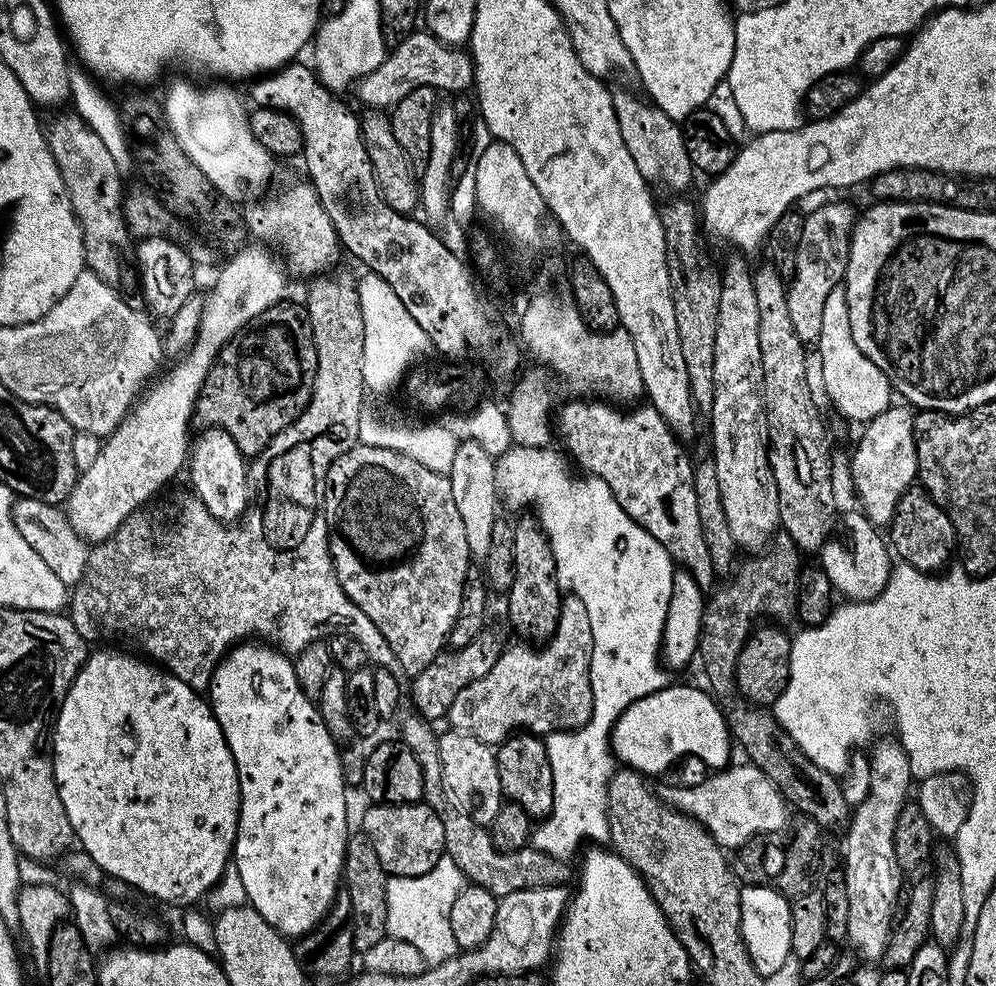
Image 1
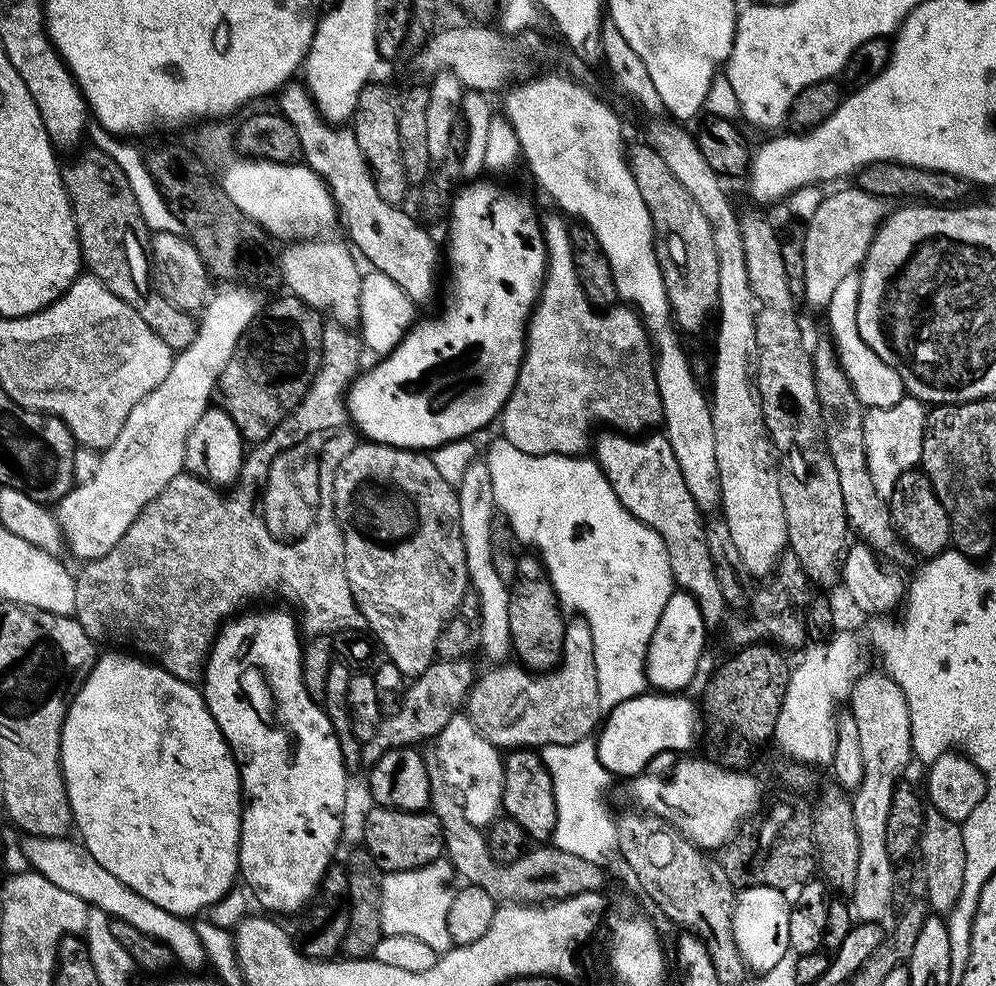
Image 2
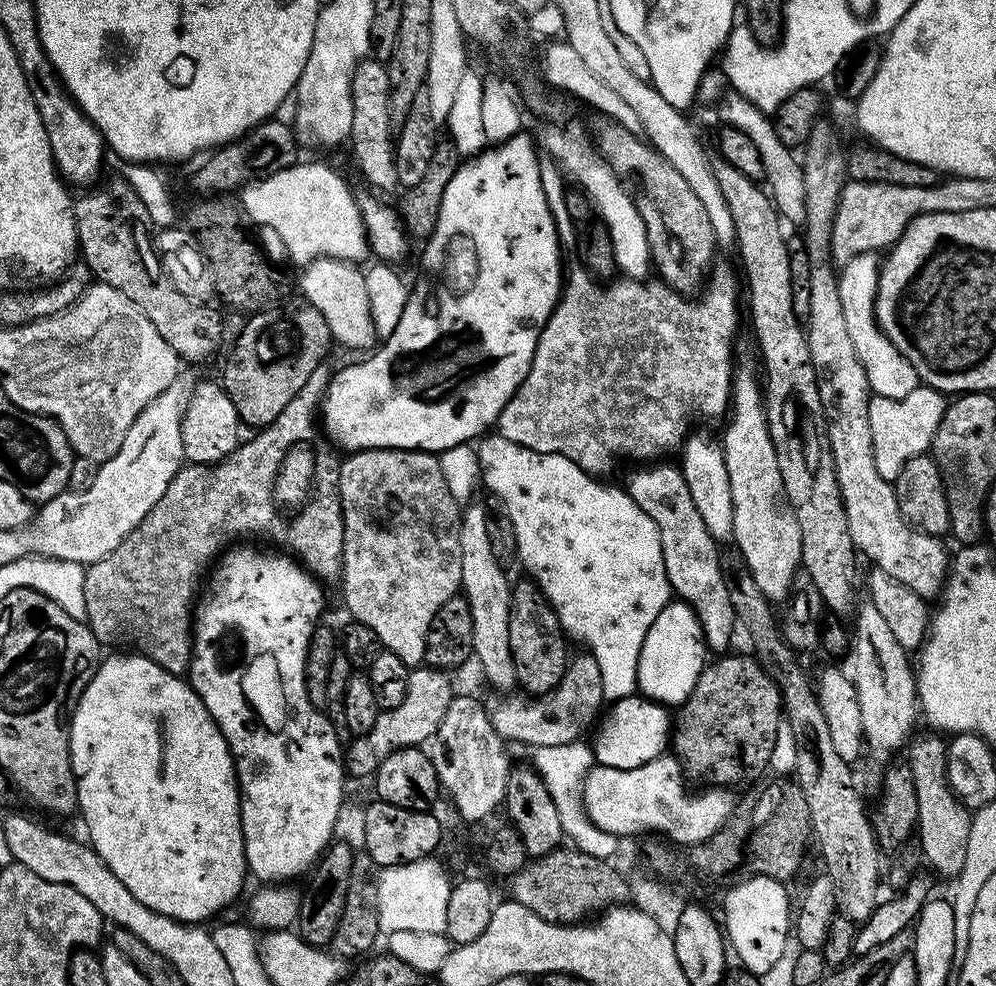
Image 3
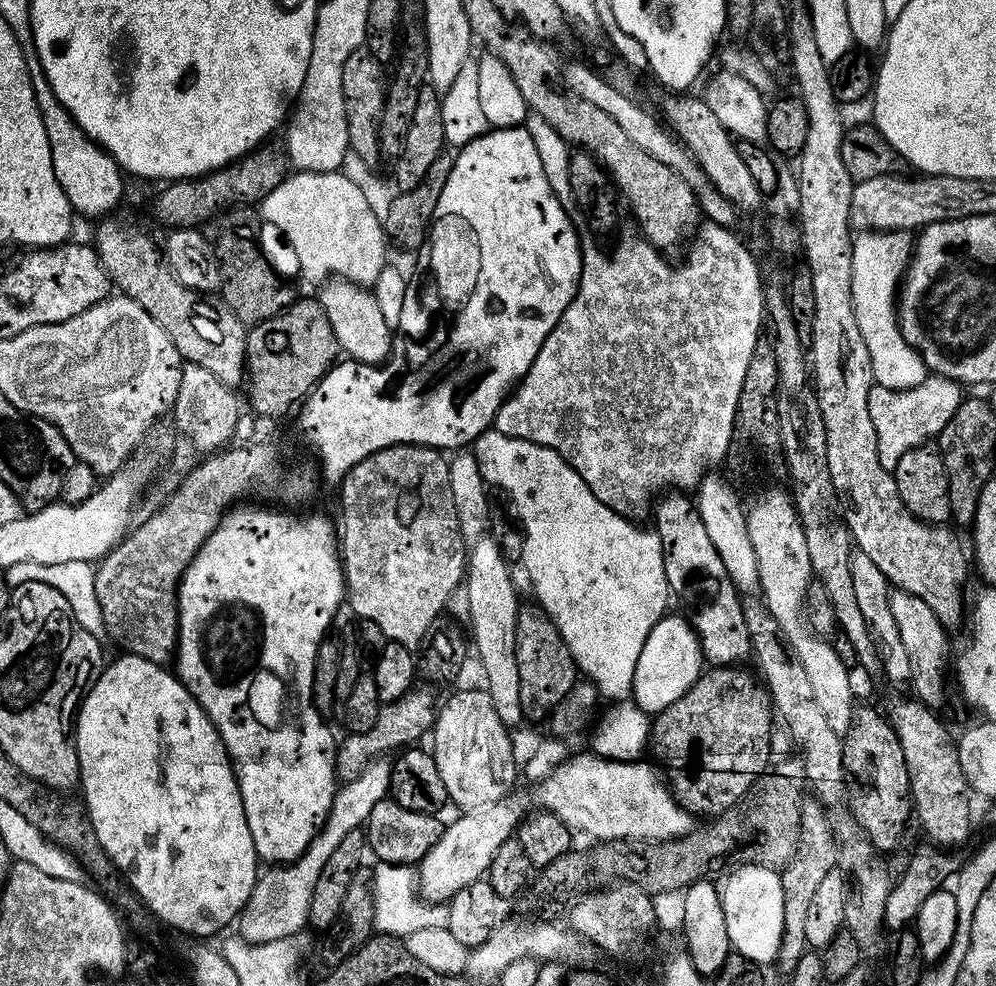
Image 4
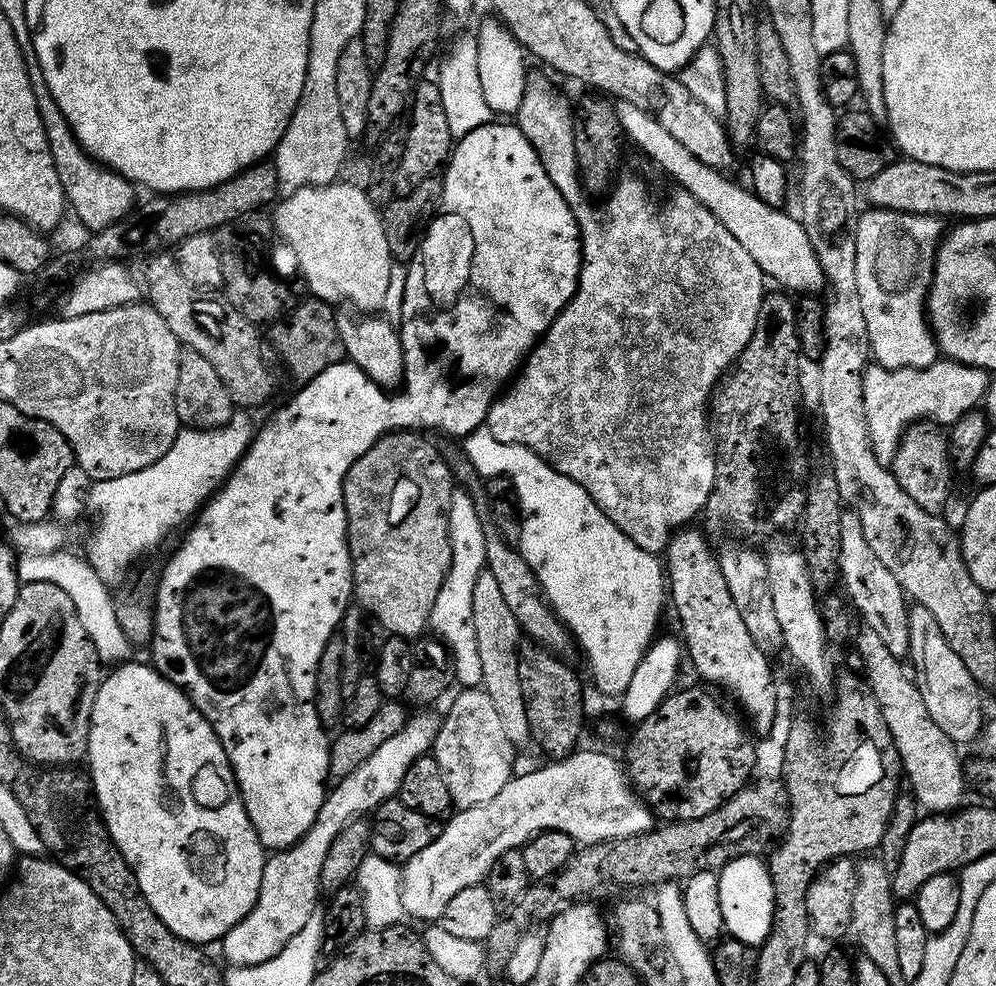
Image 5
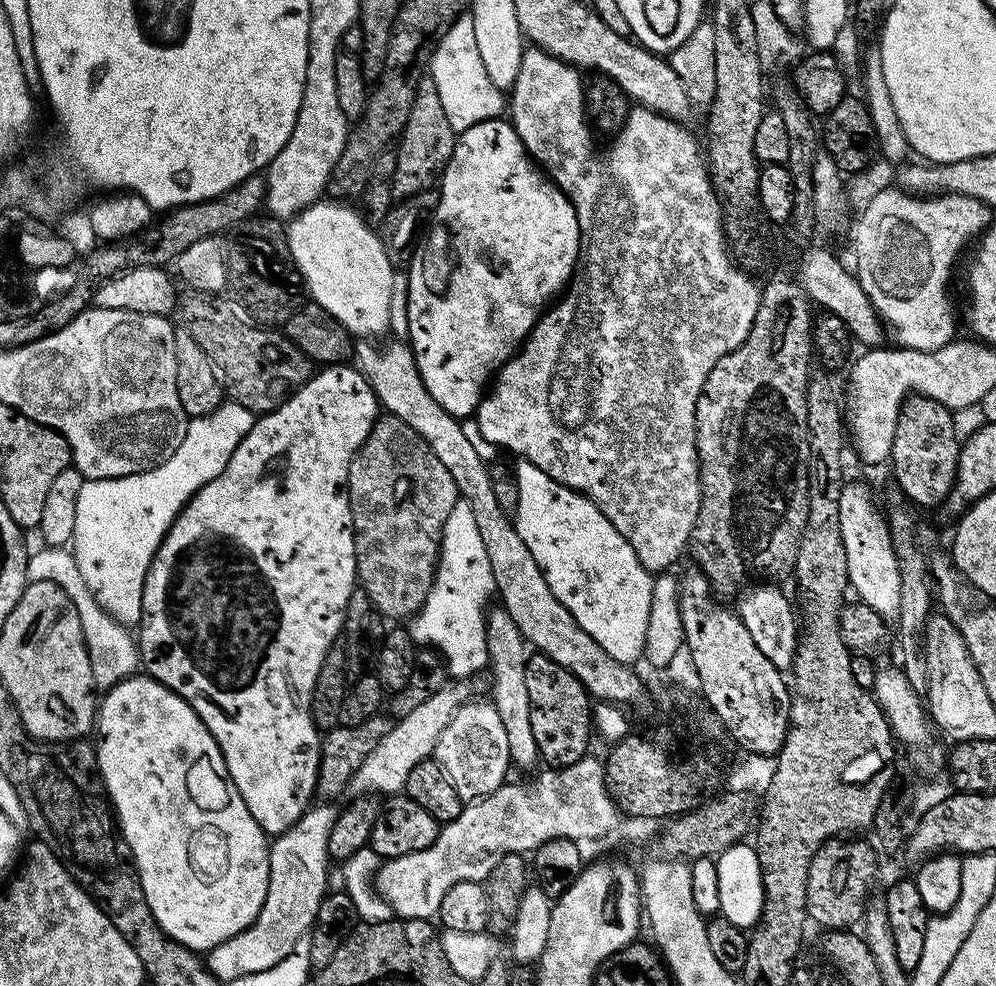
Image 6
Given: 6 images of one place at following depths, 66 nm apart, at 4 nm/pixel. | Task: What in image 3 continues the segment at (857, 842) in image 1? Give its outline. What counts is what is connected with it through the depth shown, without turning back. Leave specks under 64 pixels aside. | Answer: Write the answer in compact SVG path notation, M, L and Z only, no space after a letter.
M870 602L864 605L855 613L856 629L853 627L850 632L850 651L842 660L842 671L852 685L856 687L858 694L858 707L862 710L862 730L864 731L864 743L866 745L866 756L869 756L876 764L887 765L893 759L896 751L903 749L909 743L913 735L912 727L918 724L918 697L916 695L916 677L908 666L909 656L898 638L894 638L890 626L878 614L878 610Z

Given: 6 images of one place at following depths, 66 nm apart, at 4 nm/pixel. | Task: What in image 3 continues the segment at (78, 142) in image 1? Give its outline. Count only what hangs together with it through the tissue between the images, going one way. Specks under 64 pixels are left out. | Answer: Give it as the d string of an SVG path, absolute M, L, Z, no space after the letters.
M119 174L101 179L95 186L87 189L83 193L81 200L77 199L74 204L76 213L76 239L78 241L78 252L84 255L83 265L89 273L96 275L95 279L102 284L108 284L114 290L126 294L150 322L154 322L154 330L170 342L170 346L176 351L181 361L204 360L207 356L212 356L216 352L216 347L220 344L220 316L216 312L211 312L208 308L200 308L197 301L184 296L165 278L160 270L160 257L157 256L154 247L153 237L148 236L150 221L146 206L135 194L134 190L125 182Z

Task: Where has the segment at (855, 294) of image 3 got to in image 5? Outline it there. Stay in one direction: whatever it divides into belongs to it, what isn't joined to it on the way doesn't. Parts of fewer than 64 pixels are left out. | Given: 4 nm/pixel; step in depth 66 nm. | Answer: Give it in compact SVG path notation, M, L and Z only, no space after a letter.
M875 206L861 211L856 221L856 293L866 322L870 356L883 368L925 368L938 358L936 341L926 319L928 287L932 285L932 265L945 235L945 221L939 216L895 212Z

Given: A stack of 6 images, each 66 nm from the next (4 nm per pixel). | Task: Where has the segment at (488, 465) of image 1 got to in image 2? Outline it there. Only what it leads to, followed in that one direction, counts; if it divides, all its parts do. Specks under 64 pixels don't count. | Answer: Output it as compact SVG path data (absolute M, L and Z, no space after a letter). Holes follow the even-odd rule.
M477 458L462 474L459 484L455 485L458 498L458 514L462 530L462 546L466 550L466 570L471 591L476 591L475 607L480 618L480 647L488 662L504 662L513 655L510 638L510 602L509 585L498 578L494 570L494 557L490 555L490 526L498 509L494 502L494 486L490 486L490 470L483 459ZM480 607L480 608L479 608Z

